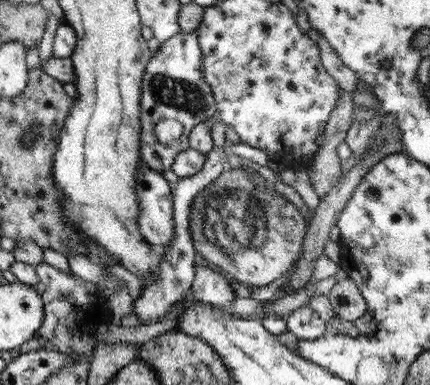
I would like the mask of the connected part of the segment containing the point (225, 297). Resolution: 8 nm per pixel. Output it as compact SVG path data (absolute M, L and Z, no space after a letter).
M195 266L195 278L190 292L198 301L210 306L229 307L234 303L234 290L220 272L215 272L210 266Z

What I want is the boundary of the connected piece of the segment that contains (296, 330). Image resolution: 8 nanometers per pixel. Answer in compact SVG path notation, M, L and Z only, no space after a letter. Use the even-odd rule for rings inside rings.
M306 306L292 312L287 320L287 333L300 340L316 340L328 334L327 324Z

